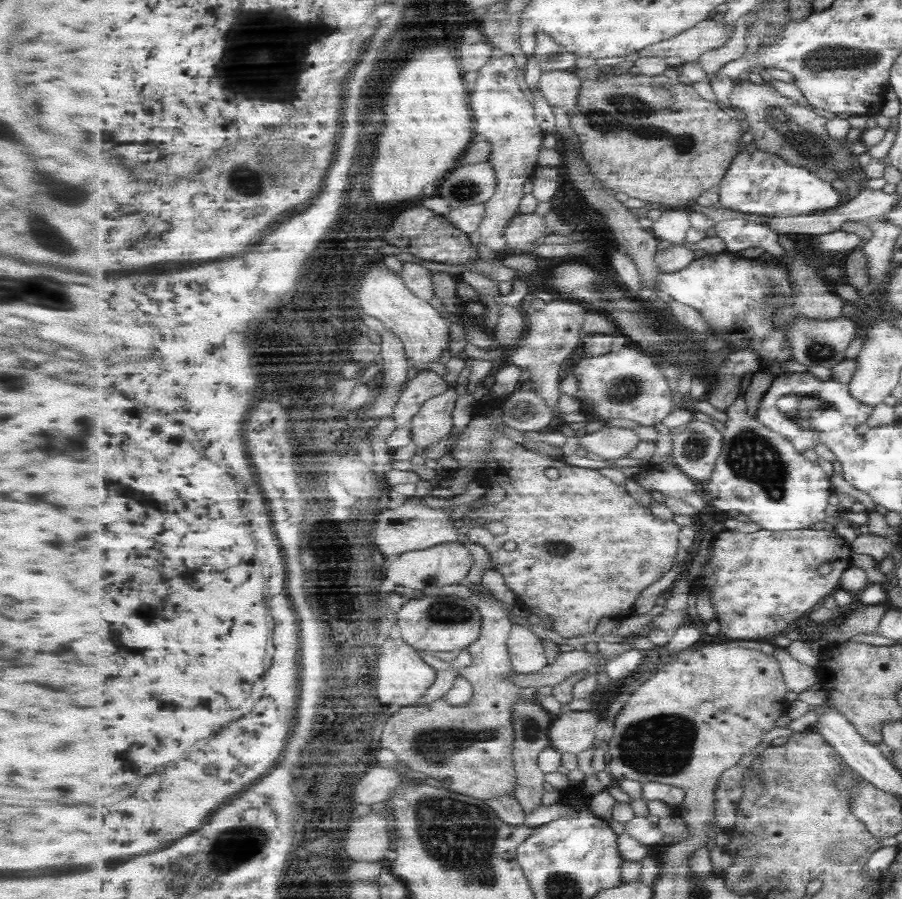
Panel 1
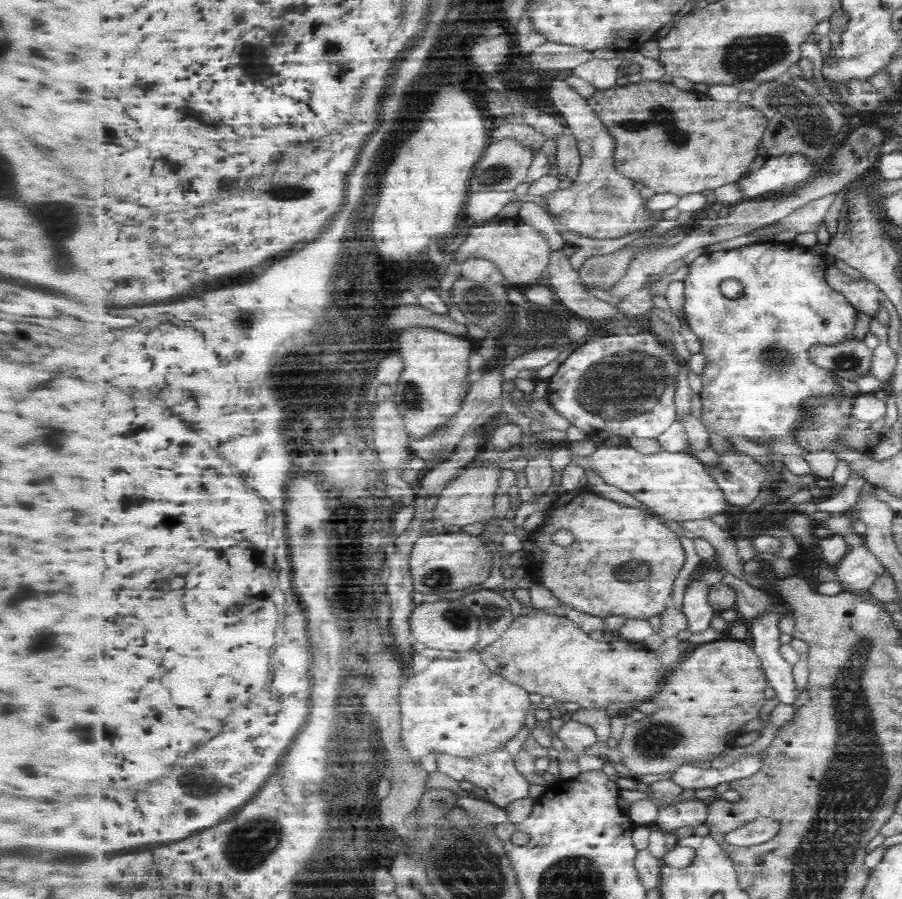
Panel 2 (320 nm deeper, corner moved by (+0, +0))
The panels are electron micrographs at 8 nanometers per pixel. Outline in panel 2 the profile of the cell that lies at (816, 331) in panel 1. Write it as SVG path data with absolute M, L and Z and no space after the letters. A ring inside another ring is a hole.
M848 340L837 346L811 347L811 360L821 368L828 368L837 377L855 380L871 372L874 350L864 340Z

